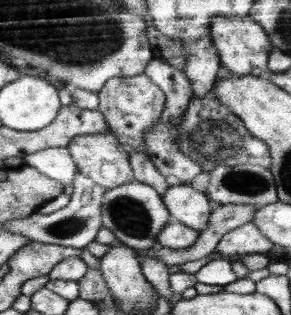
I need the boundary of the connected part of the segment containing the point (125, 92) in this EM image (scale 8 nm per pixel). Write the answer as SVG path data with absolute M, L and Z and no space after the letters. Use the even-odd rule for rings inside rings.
M143 72L133 77L113 77L97 92L98 110L108 122L109 133L116 135L129 151L146 153L144 133L162 116L166 102L163 90Z

